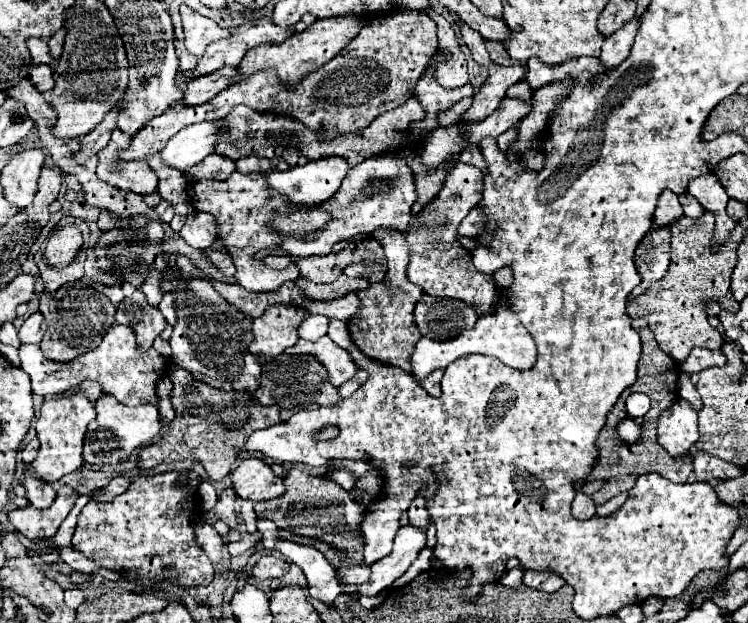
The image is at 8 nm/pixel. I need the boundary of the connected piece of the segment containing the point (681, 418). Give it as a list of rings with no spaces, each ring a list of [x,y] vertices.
[[[683,399],[675,401],[673,407],[663,411],[657,421],[657,441],[675,459],[689,455],[689,449],[699,439],[697,413]]]

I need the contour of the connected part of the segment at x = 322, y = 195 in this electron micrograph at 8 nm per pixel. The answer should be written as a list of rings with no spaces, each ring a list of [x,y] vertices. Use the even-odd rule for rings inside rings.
[[[325,157],[325,159],[319,159],[319,161],[309,161],[305,165],[297,165],[289,171],[273,171],[273,173],[267,175],[267,179],[271,181],[271,189],[275,189],[279,193],[285,193],[291,199],[291,203],[313,207],[313,205],[325,203],[327,199],[331,199],[339,191],[347,171],[349,171],[347,159]]]

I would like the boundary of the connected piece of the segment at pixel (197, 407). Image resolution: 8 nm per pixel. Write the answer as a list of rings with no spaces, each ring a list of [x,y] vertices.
[[[173,367],[169,371],[173,381],[171,403],[175,409],[175,419],[167,427],[167,431],[155,443],[149,443],[139,453],[139,471],[153,469],[159,463],[167,461],[199,461],[211,481],[221,481],[237,459],[237,447],[241,447],[247,437],[257,429],[267,429],[279,423],[279,415],[275,407],[261,405],[247,391],[221,391],[209,387],[203,381],[197,381],[189,371],[181,367]]]

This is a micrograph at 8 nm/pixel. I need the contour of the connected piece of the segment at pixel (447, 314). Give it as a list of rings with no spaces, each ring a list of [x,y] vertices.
[[[423,299],[415,307],[415,323],[419,331],[431,339],[447,341],[455,335],[471,329],[477,321],[477,313],[457,299]]]

